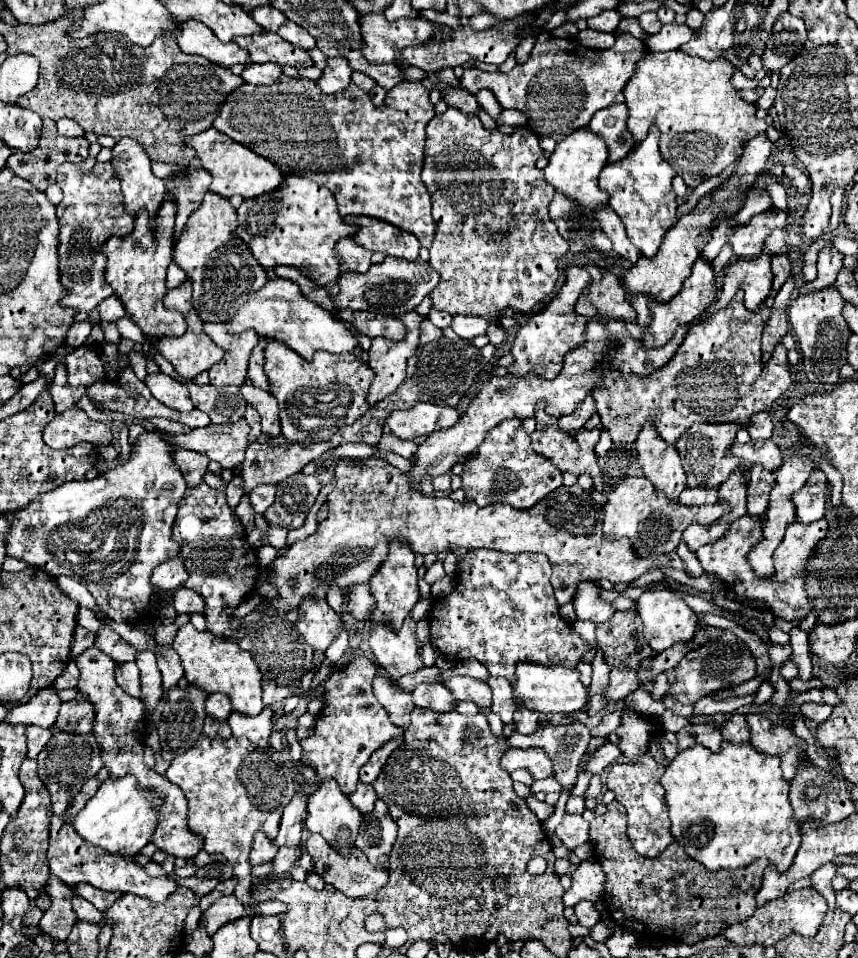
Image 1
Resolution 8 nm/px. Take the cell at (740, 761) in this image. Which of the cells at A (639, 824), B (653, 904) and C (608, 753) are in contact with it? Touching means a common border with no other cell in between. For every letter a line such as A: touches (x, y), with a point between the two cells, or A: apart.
A: touches (667, 805)
B: touches (716, 870)
C: apart

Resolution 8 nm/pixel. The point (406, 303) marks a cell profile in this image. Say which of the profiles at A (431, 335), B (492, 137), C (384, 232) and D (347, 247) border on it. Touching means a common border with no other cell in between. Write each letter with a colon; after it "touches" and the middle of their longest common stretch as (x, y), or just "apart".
A: apart
B: touches (437, 272)
C: touches (395, 256)
D: touches (357, 272)

